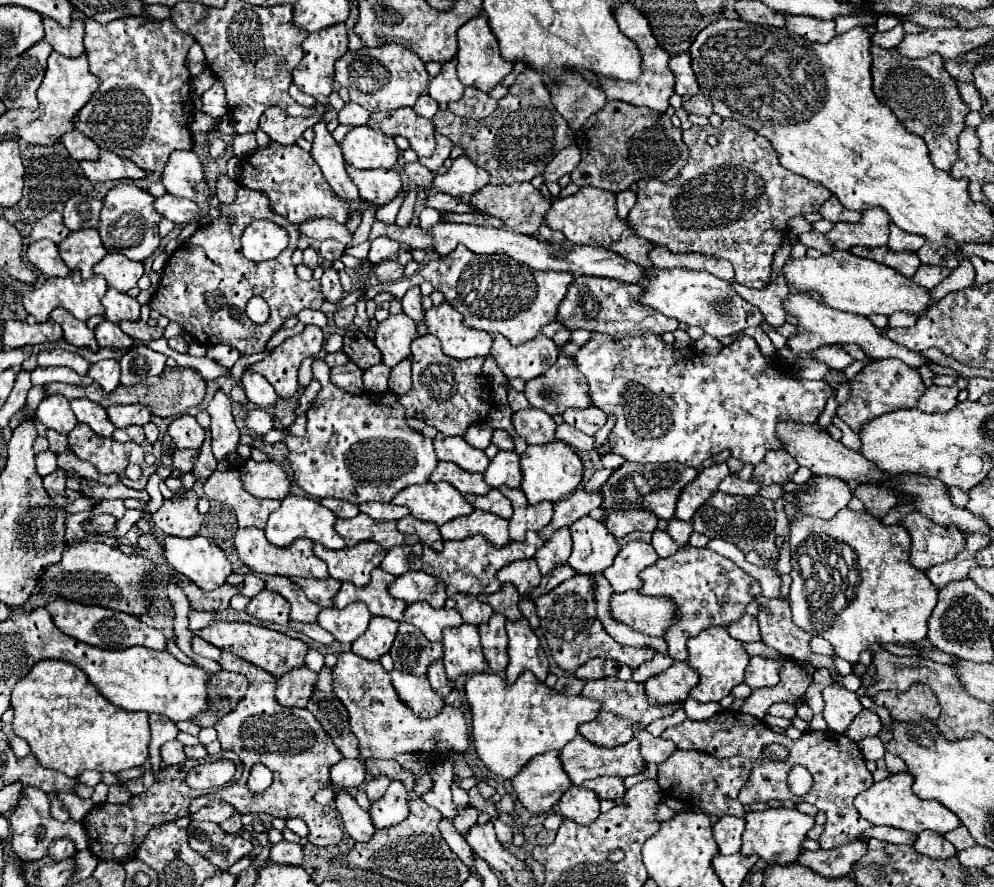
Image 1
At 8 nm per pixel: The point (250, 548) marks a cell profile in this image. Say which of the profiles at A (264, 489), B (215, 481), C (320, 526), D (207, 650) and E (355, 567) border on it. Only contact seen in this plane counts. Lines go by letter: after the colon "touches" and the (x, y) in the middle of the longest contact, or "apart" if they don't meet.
A: apart
B: touches (251, 526)
C: touches (286, 545)
D: apart
E: touches (321, 560)

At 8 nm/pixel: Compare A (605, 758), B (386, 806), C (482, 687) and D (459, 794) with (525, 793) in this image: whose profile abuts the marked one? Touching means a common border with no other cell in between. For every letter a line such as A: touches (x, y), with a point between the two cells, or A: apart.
A: touches (564, 768)
B: apart
C: touches (533, 757)
D: apart

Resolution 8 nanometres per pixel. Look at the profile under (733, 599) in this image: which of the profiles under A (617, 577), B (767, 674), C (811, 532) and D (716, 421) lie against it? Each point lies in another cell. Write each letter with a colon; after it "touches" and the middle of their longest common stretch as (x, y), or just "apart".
A: touches (644, 569)
B: apart
C: apart
D: apart

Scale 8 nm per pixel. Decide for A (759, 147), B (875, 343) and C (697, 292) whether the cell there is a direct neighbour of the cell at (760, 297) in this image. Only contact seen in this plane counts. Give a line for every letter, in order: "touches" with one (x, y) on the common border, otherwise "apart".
A: touches (751, 287)
B: touches (782, 302)
C: touches (746, 300)

